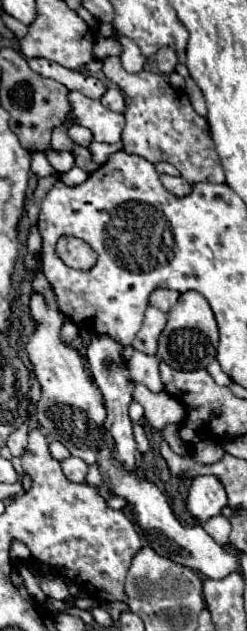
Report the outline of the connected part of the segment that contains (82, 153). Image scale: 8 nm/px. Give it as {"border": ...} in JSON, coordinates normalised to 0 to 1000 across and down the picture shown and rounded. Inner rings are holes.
{"border":[[[312,233],[312,236],[296,236],[296,246],[304,246],[304,252],[312,252],[312,261],[320,261],[336,271],[377,274],[385,268],[401,268],[401,261],[393,261],[393,258],[377,255],[377,249],[368,249],[360,233]]]}

